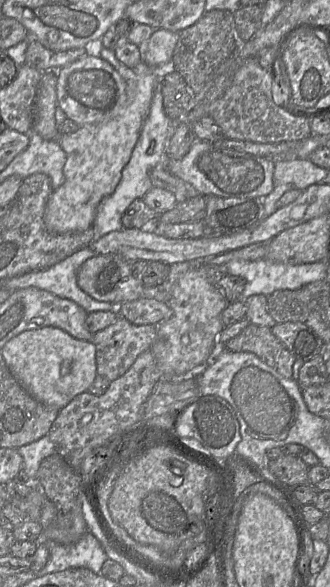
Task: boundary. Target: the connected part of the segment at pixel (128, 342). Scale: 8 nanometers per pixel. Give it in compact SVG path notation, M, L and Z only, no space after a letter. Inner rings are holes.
M118 315L113 324L92 336L98 375L109 381L121 377L156 337L157 325L136 325Z

